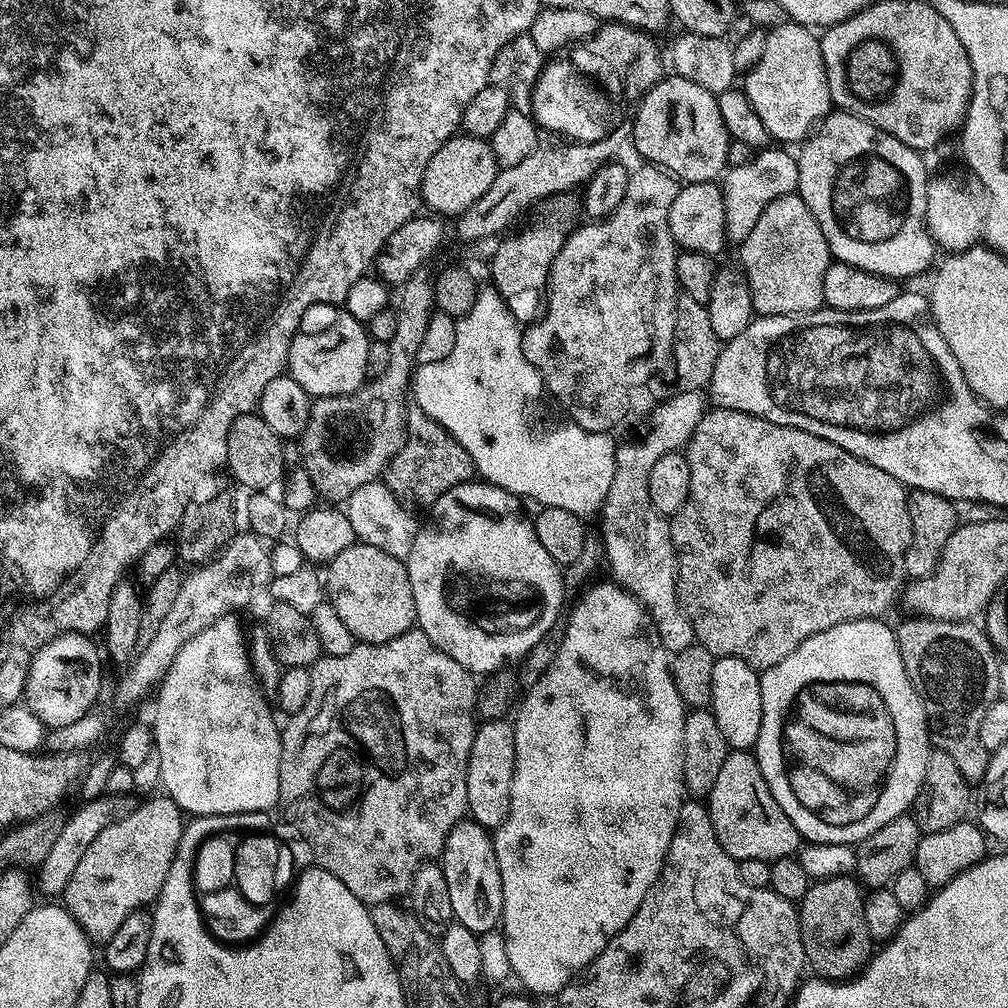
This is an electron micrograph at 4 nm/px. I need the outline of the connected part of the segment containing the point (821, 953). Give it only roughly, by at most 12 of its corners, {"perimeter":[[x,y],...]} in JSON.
{"perimeter":[[817,880],[798,901],[804,958],[847,982],[874,955],[865,893]]}

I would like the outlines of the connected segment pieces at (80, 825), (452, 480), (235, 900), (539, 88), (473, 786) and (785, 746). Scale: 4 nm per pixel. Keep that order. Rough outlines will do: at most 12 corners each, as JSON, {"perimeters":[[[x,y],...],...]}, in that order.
{"perimeters":[[[126,792],[84,800],[39,864],[45,897],[64,893],[86,846],[138,800]],[[460,443],[404,444],[384,485],[402,503],[427,509],[473,479]],[[234,872],[196,890],[200,932],[224,952],[252,952],[296,904],[293,879],[254,902]],[[569,59],[547,61],[530,115],[573,143],[608,132]],[[485,720],[466,762],[467,815],[495,830],[510,814],[514,723]],[[893,625],[760,672],[754,755],[813,844],[915,805],[928,715]]]}

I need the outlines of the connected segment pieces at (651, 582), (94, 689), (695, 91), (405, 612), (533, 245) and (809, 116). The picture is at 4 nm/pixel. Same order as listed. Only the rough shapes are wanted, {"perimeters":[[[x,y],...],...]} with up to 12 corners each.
{"perimeters":[[[677,391],[637,444],[617,447],[598,513],[606,568],[648,611],[664,647],[696,635],[676,597],[669,521],[650,469],[704,417]],[[66,632],[32,658],[26,707],[49,729],[93,711],[101,649]],[[675,74],[630,124],[647,163],[715,181],[730,141],[717,93]],[[351,544],[326,600],[361,644],[416,624],[407,563]],[[541,200],[490,261],[491,287],[527,326],[578,200]],[[811,27],[765,38],[742,87],[773,141],[833,111]]]}

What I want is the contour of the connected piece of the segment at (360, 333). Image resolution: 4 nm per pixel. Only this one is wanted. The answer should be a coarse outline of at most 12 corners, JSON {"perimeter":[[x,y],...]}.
{"perimeter":[[343,306],[302,314],[286,365],[313,398],[369,379],[367,327]]}

